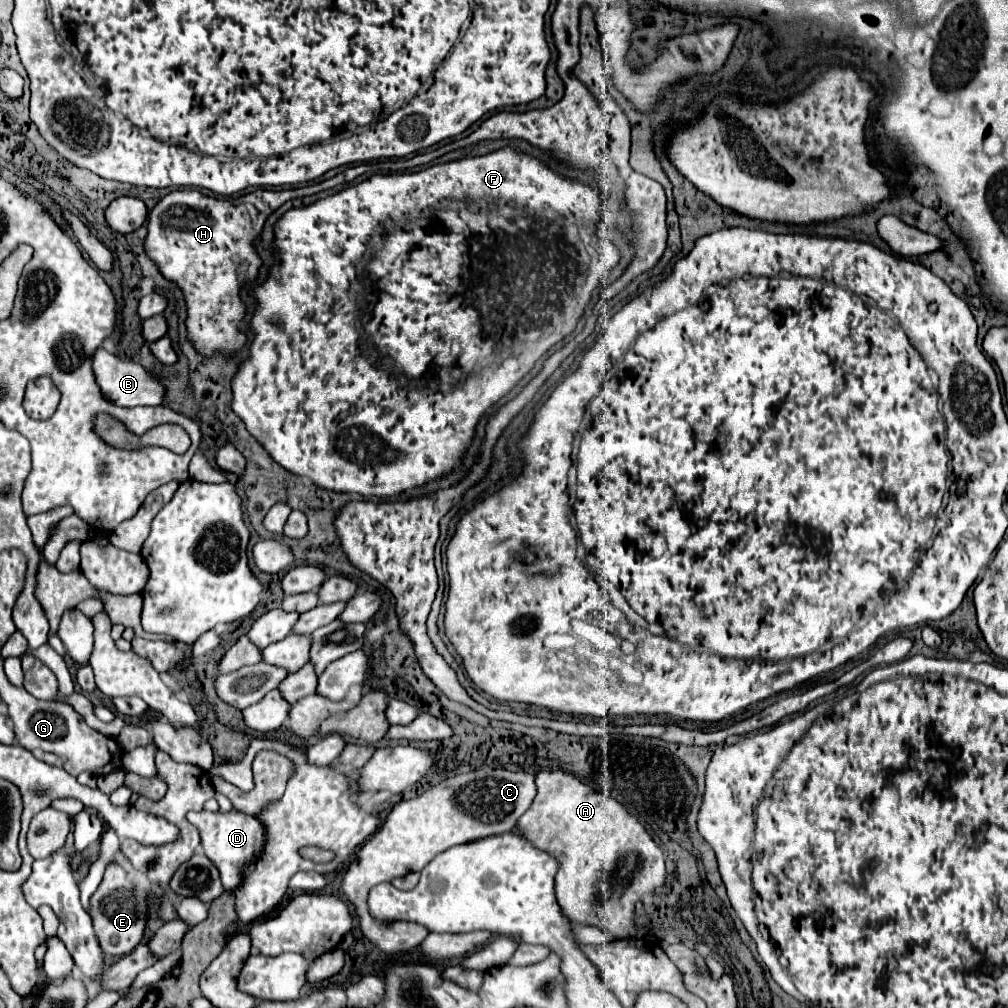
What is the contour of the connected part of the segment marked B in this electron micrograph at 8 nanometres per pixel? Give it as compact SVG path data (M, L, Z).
M97 348L97 352L93 354L93 374L95 380L103 392L103 396L107 400L111 400L117 406L159 406L163 402L163 386L153 378L151 372L147 372L141 364L133 362L133 360L123 360L111 352L107 352L105 348Z

